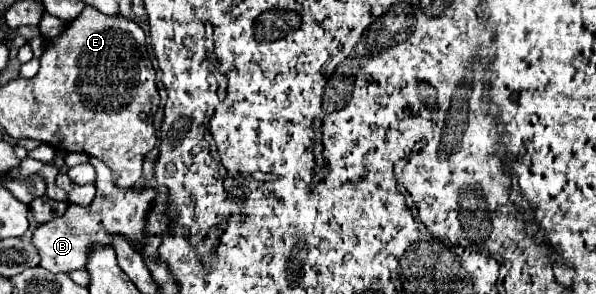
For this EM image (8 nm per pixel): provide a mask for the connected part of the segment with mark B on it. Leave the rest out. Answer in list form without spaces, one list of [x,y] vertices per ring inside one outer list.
[[[90,156],[89,161],[95,171],[99,171],[97,195],[95,195],[93,203],[87,207],[69,205],[61,217],[57,217],[55,221],[47,221],[47,223],[39,225],[31,237],[35,249],[39,251],[39,259],[41,259],[39,265],[51,273],[61,273],[61,271],[69,273],[73,269],[85,269],[85,257],[87,257],[89,247],[93,243],[109,245],[111,233],[125,235],[131,245],[143,241],[145,217],[147,217],[147,211],[151,209],[151,203],[155,199],[155,191],[151,191],[151,189],[141,191],[141,193],[131,191],[131,189],[123,191],[123,189],[115,187],[113,173],[101,161],[97,161],[92,156]]]

